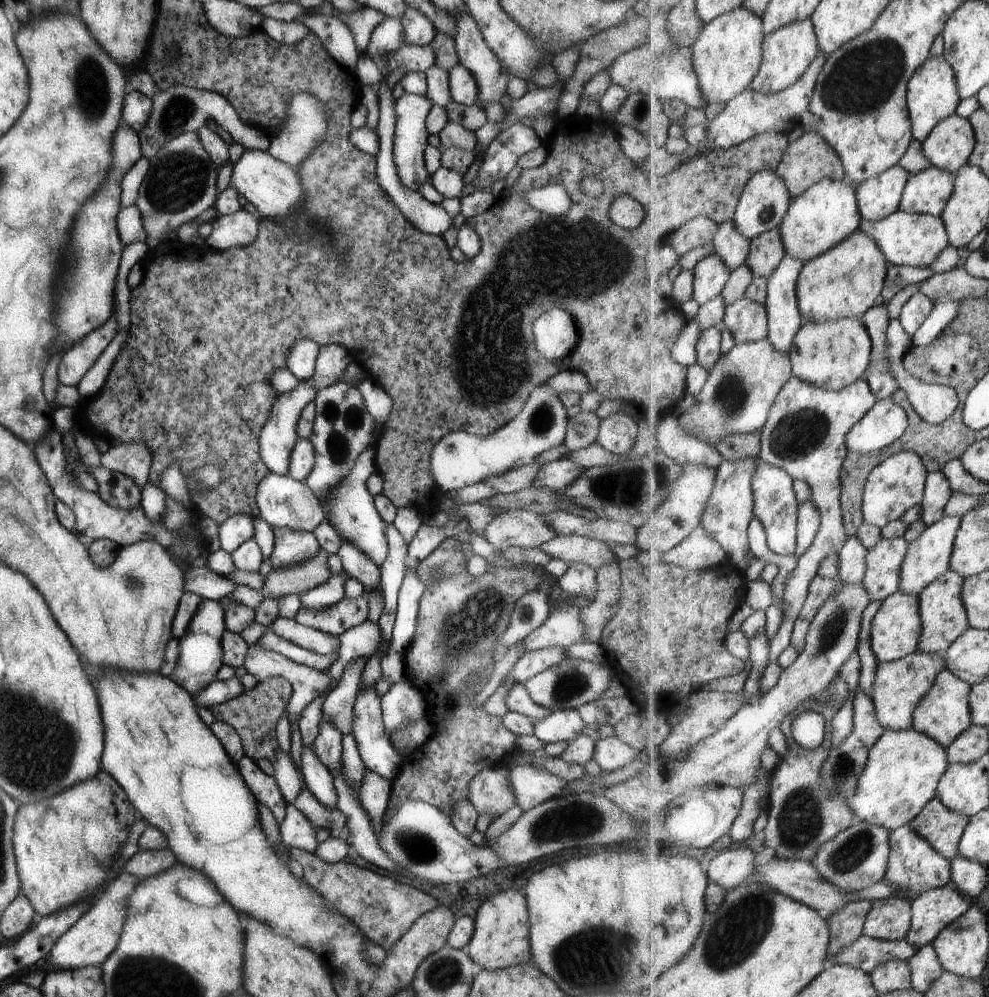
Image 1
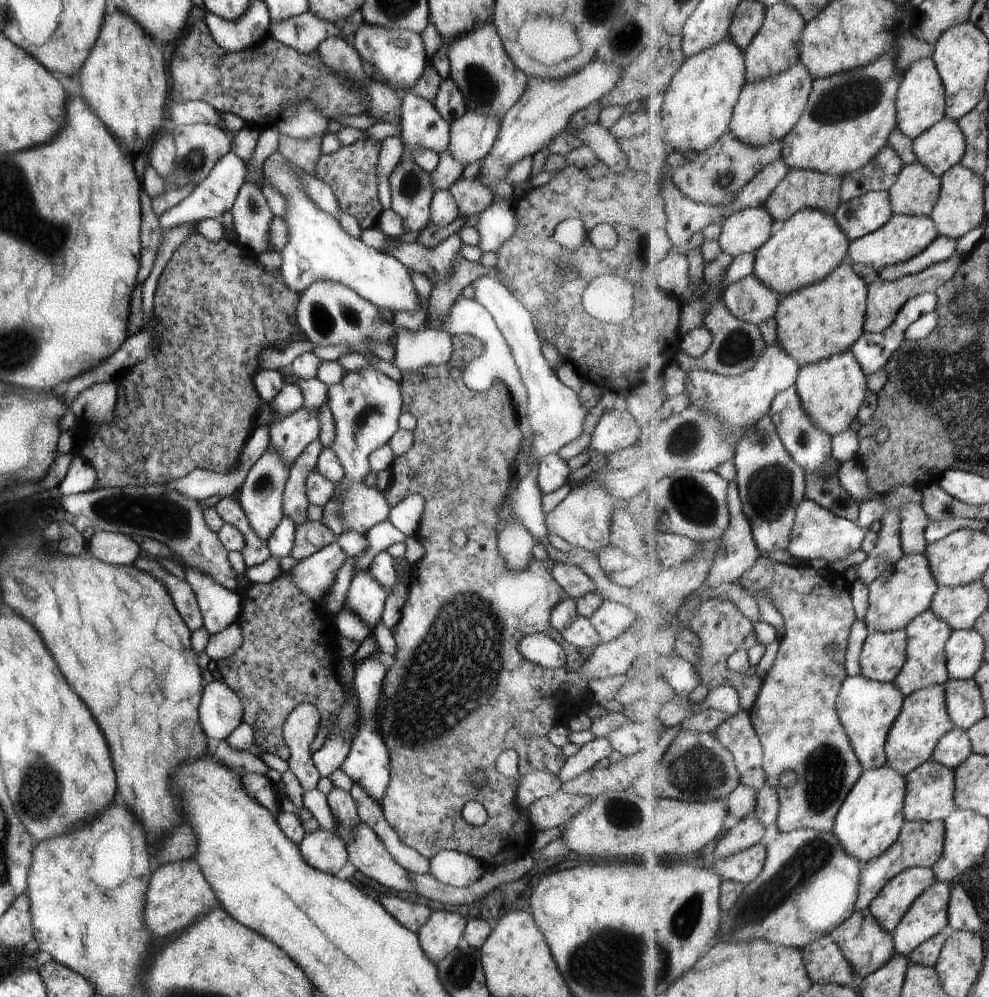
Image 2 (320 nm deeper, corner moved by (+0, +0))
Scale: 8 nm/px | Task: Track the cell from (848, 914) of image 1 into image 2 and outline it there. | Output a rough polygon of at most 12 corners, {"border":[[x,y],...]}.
{"border":[[905,821],[897,842],[860,874],[856,910],[869,909],[907,869],[944,854],[943,821]]}

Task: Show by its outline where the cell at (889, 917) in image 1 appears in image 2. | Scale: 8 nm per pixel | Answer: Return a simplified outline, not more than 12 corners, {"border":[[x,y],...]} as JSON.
{"border":[[869,909],[856,910],[829,936],[858,980],[895,955],[893,933]]}

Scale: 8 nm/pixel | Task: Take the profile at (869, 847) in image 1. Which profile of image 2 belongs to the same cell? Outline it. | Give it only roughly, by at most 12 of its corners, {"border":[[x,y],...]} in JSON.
{"border":[[780,832],[717,940],[802,949],[856,911],[832,832]]}

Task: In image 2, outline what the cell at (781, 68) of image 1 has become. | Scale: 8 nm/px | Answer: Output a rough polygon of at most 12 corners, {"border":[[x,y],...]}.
{"border":[[801,62],[747,84],[730,131],[752,147],[797,126],[814,87]]}

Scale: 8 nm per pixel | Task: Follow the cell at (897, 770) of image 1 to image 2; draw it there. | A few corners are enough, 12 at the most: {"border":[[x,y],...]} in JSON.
{"border":[[864,771],[831,832],[865,866],[897,842],[906,776]]}

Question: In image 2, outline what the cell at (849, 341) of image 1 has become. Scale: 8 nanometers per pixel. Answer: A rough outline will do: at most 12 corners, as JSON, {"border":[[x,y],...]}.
{"border":[[853,351],[801,367],[795,387],[813,424],[849,431],[867,398]]}

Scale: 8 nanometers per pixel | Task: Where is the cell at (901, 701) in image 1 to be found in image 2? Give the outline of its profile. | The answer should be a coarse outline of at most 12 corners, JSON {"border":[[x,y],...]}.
{"border":[[859,674],[836,709],[865,771],[886,766],[903,708],[895,683]]}

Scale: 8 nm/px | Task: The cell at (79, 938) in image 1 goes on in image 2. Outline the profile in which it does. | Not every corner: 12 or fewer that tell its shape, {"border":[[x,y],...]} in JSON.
{"border":[[197,862],[152,871],[143,918],[165,938],[217,904]]}

